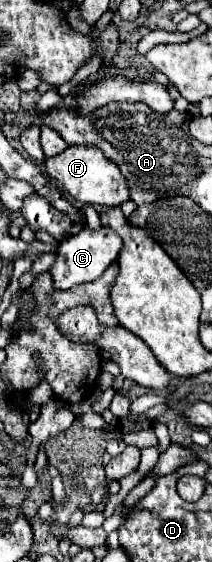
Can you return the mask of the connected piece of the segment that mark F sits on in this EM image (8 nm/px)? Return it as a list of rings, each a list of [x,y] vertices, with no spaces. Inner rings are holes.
[[[68,146],[64,152],[46,158],[44,162],[46,174],[62,186],[74,200],[90,206],[106,206],[114,208],[128,200],[128,184],[120,174],[118,166],[104,158],[104,154],[94,146]]]

